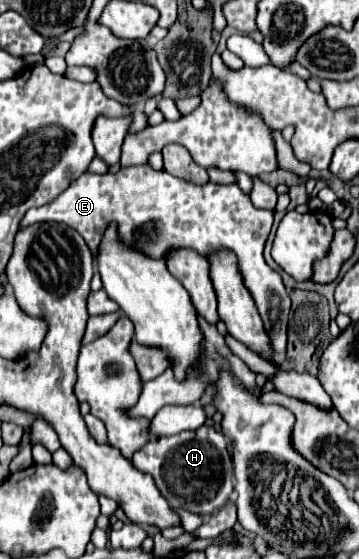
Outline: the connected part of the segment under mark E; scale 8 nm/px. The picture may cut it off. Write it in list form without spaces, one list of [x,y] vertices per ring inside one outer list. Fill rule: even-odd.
[[[149,165],[121,167],[117,173],[105,175],[85,173],[55,201],[29,209],[21,219],[19,229],[41,221],[61,221],[73,227],[89,245],[93,259],[97,257],[103,233],[111,223],[117,223],[117,235],[123,245],[153,259],[165,259],[171,249],[191,249],[207,259],[217,251],[233,251],[243,283],[255,299],[265,329],[271,333],[273,349],[285,353],[291,299],[279,273],[263,259],[263,245],[273,225],[273,211],[253,207],[249,195],[245,195],[239,185],[219,185],[211,181],[195,185],[173,177],[165,169],[155,171]]]

